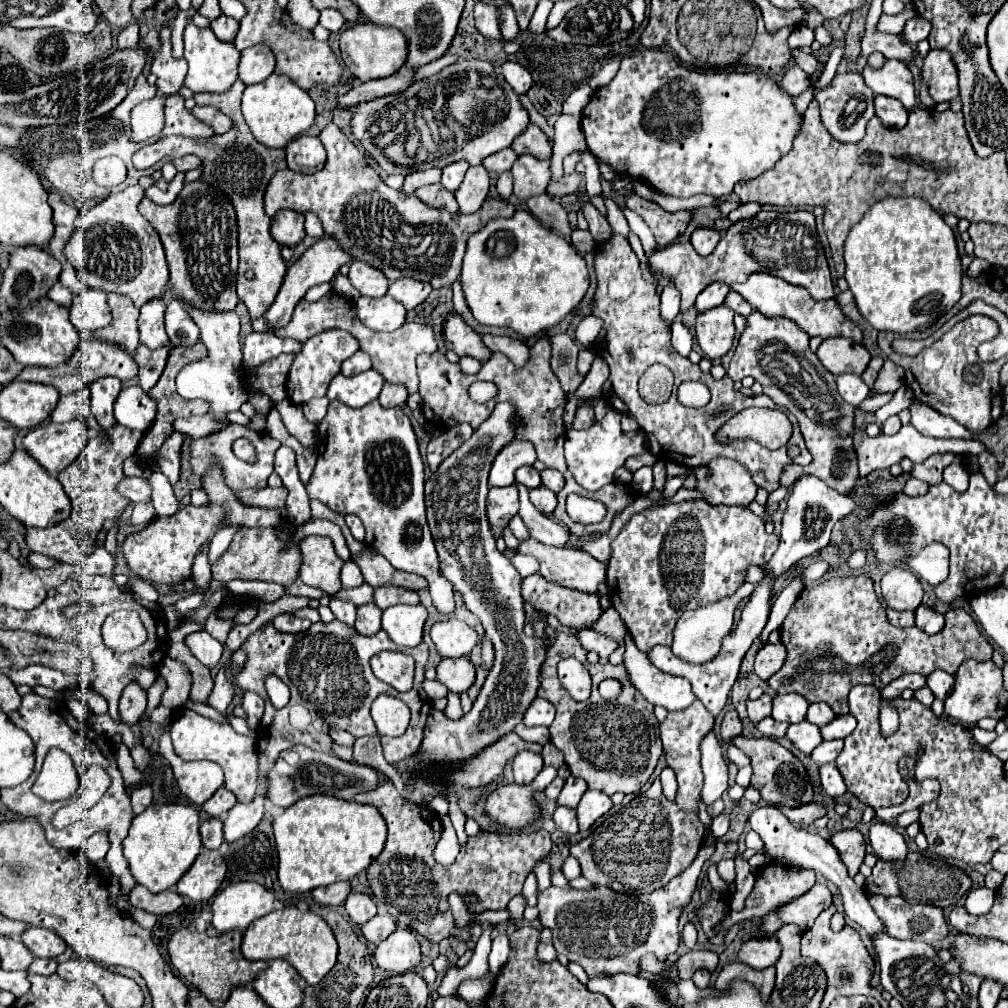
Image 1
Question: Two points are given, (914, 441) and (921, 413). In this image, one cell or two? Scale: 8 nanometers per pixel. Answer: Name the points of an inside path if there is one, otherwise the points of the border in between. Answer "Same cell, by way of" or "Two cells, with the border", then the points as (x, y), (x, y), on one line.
Two cells, with the border (910, 423), (924, 436), (964, 440), (978, 439)

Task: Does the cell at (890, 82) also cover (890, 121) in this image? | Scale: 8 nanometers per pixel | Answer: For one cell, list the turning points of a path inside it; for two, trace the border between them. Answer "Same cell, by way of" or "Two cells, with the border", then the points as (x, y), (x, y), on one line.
Two cells, with the border (875, 95), (889, 96), (890, 98), (895, 98), (896, 100), (899, 100), (902, 103), (902, 106), (906, 110), (909, 111)

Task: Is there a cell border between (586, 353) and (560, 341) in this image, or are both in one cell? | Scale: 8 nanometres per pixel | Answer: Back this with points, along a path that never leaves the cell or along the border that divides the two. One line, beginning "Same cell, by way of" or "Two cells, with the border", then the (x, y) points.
Two cells, with the border (580, 349), (580, 353), (577, 359), (577, 369), (578, 372), (584, 377)

